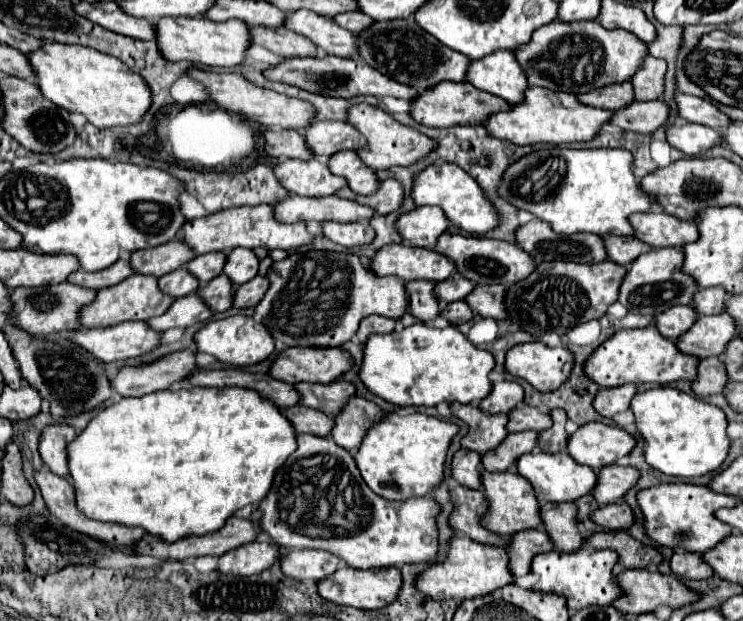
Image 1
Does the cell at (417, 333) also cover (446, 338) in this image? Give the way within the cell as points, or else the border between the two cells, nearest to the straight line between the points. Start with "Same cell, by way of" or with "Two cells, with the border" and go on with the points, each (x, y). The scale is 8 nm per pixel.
Same cell, by way of (432, 335)

